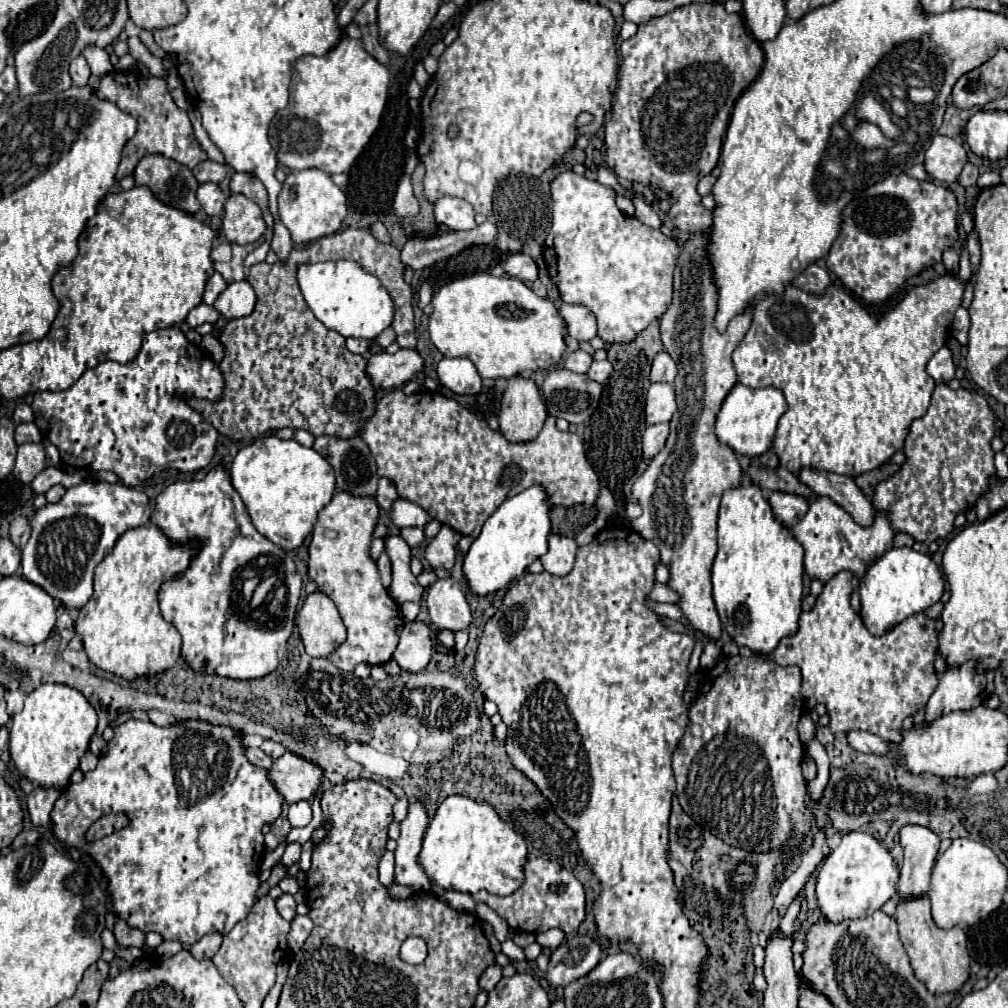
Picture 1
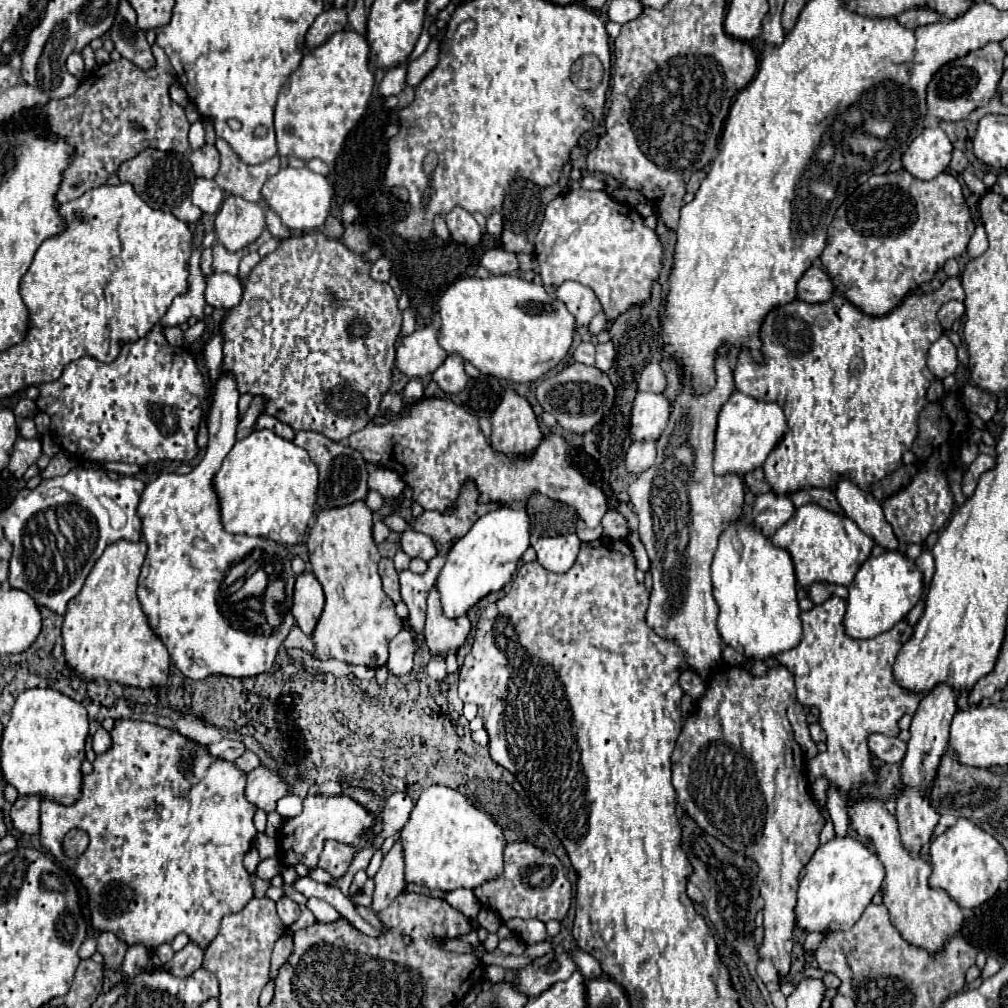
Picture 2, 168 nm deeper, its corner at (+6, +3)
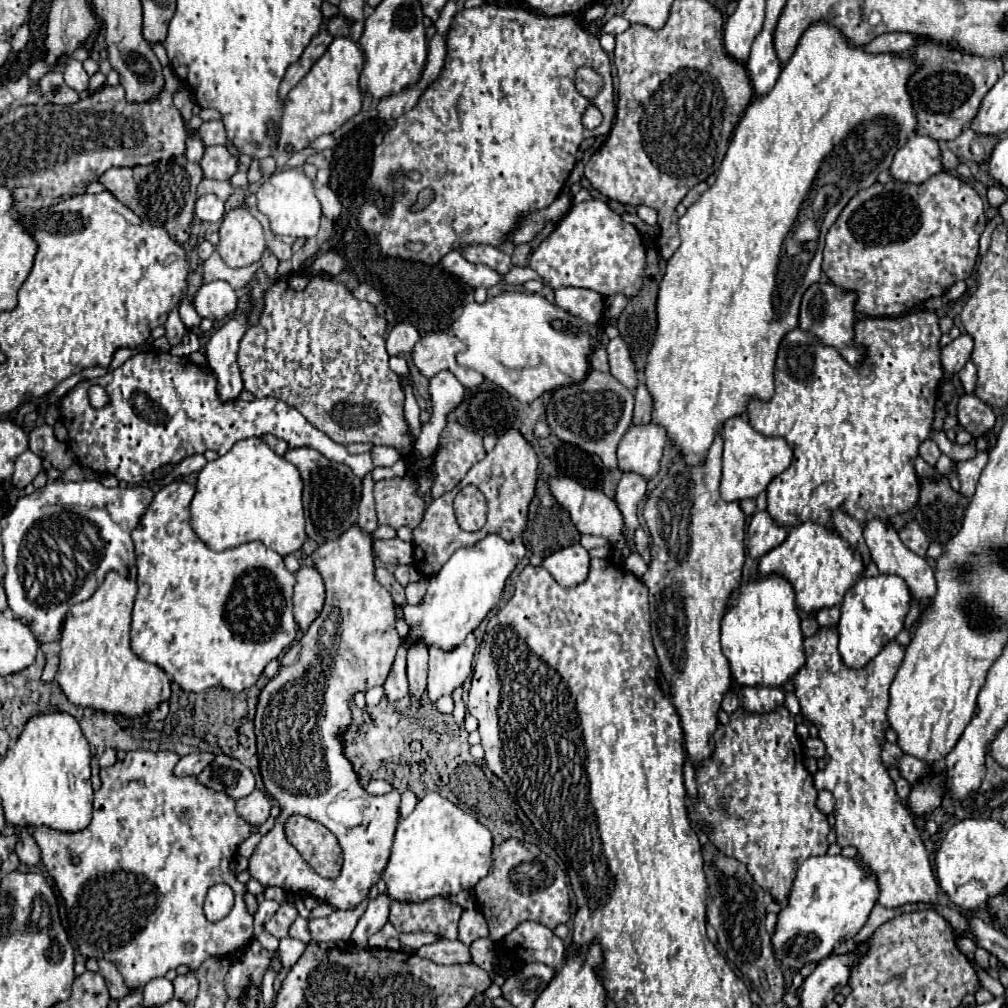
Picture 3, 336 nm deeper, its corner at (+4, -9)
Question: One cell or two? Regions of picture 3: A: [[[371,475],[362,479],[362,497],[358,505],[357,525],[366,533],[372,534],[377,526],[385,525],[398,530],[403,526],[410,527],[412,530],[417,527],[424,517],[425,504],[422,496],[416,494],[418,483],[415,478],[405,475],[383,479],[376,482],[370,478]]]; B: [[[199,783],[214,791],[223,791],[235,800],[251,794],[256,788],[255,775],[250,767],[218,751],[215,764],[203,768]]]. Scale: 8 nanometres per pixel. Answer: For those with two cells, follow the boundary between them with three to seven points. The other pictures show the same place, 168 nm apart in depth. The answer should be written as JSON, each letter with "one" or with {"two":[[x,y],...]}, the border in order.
{"A":{"two":[[374,482],[372,492],[378,525]]},"B":"one"}

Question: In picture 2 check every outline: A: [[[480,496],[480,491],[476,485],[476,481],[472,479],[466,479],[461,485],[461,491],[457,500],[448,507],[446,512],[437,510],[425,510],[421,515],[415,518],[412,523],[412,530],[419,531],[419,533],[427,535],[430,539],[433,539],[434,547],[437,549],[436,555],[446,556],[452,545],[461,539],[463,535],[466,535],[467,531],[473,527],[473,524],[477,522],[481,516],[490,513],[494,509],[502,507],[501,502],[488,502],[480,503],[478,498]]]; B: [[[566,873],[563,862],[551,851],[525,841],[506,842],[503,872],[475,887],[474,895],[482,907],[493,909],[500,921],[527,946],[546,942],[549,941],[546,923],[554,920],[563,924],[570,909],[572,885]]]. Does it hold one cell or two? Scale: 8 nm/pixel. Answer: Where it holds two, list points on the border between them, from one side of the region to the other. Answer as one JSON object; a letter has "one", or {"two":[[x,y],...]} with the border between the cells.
{"A":"one","B":{"two":[[504,922],[509,918],[519,917],[538,918],[545,924]]}}

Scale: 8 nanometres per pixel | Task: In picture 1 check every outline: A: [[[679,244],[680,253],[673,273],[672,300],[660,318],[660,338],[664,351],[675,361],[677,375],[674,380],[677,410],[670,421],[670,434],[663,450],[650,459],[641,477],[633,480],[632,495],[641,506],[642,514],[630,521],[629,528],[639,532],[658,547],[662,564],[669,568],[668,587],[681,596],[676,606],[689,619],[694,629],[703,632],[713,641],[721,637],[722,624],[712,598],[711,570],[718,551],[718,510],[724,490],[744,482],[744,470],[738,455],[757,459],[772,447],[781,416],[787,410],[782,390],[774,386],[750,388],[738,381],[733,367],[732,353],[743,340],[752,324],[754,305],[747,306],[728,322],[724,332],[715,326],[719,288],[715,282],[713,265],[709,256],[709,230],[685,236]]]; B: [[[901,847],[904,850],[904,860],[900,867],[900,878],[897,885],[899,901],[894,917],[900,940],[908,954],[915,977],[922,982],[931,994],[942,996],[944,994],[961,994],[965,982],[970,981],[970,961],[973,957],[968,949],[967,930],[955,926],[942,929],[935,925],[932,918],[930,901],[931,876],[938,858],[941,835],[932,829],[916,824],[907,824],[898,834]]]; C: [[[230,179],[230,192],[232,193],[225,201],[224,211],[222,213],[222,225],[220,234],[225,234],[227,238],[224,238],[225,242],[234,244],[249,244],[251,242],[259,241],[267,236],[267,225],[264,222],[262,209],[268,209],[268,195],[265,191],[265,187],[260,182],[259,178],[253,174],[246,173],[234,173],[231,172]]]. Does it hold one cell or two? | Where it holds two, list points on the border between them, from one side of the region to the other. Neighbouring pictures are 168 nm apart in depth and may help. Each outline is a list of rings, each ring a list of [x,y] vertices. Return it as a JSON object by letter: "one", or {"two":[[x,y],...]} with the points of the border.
{"A":{"two":[[738,381],[724,397],[714,422],[716,437],[728,445],[737,455]]},"B":{"two":[[927,896],[913,897],[900,899]]},"C":{"two":[[232,193],[238,192],[246,195],[261,209]]}}

